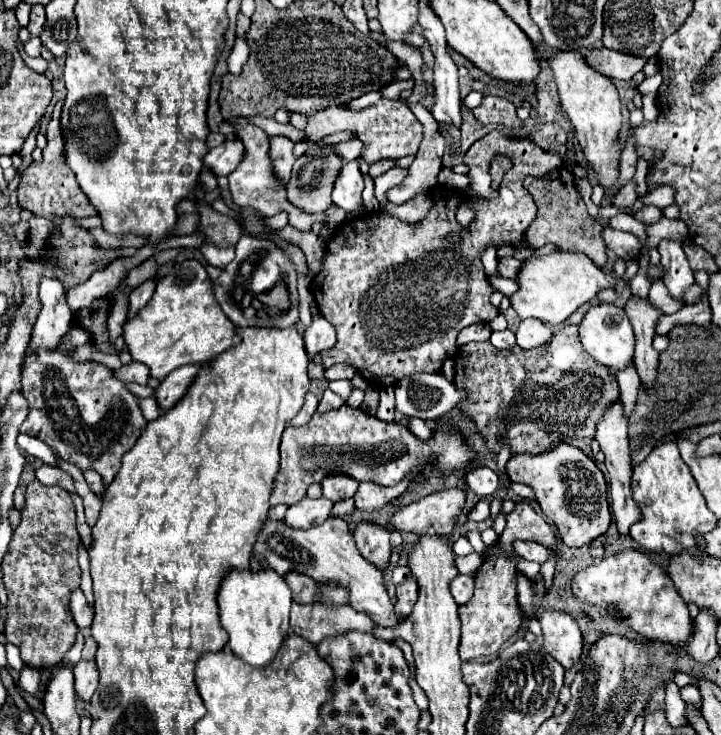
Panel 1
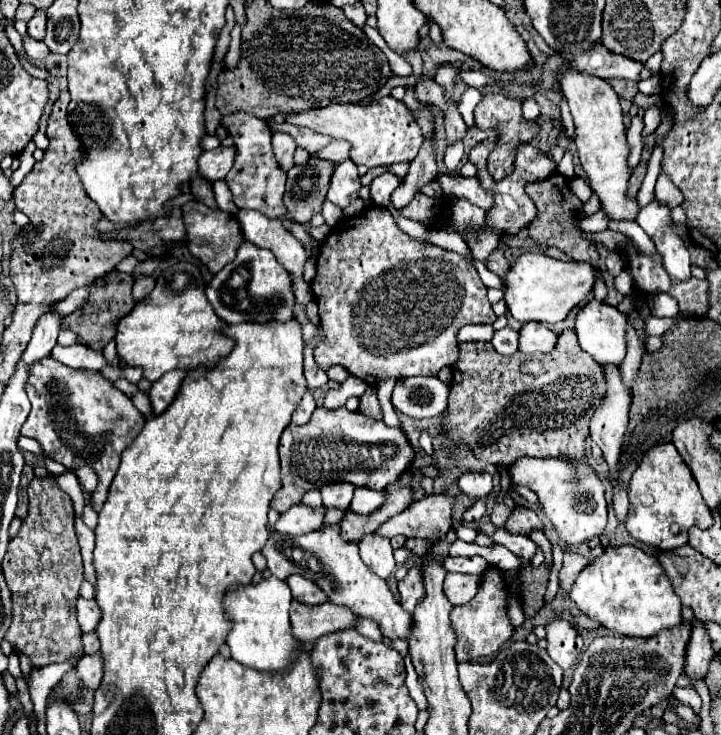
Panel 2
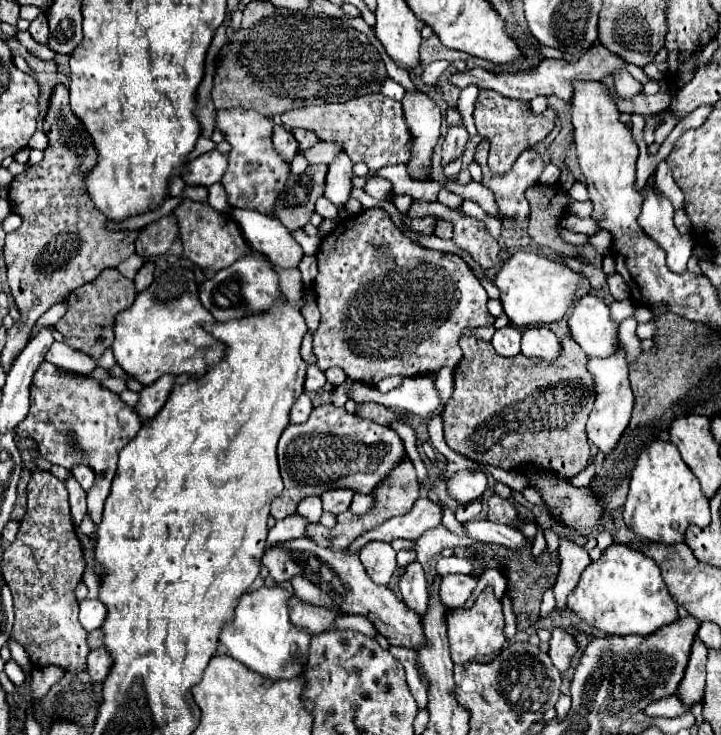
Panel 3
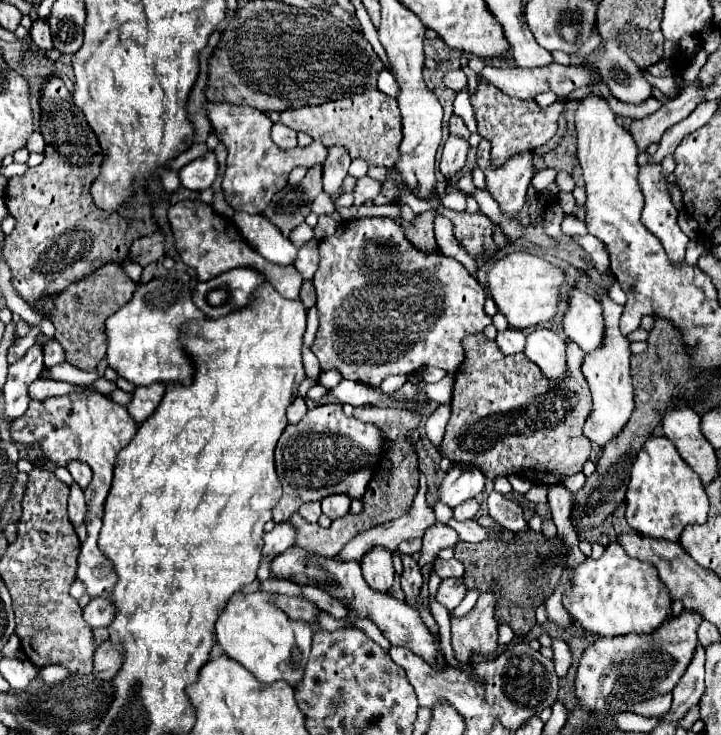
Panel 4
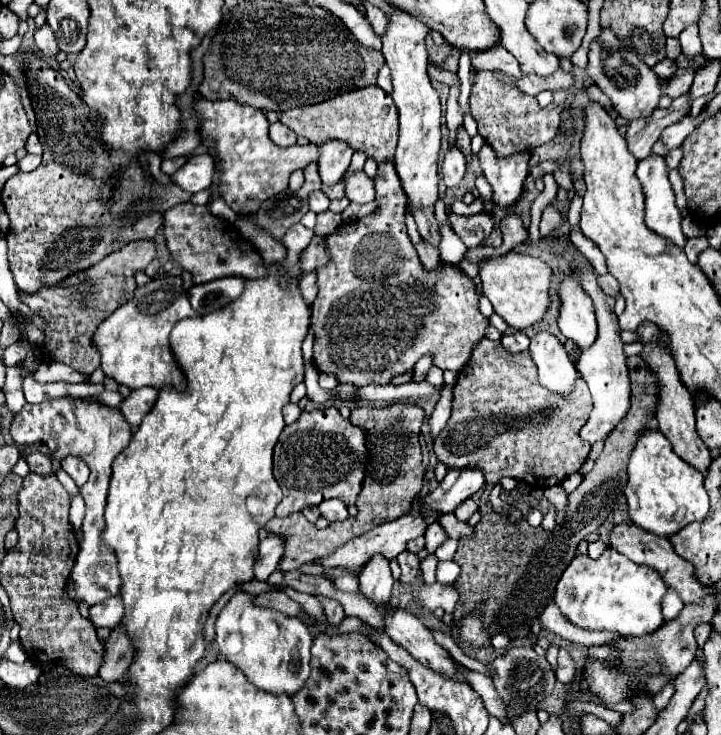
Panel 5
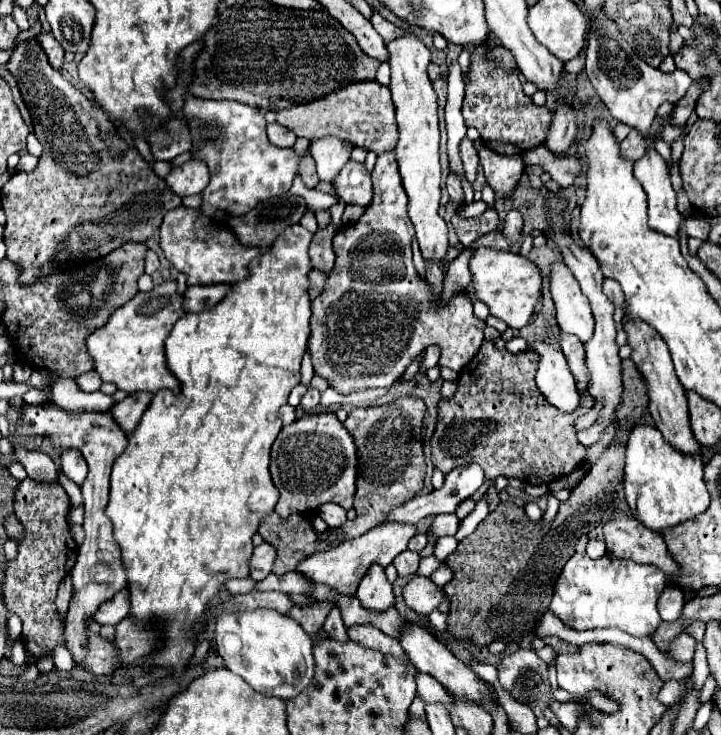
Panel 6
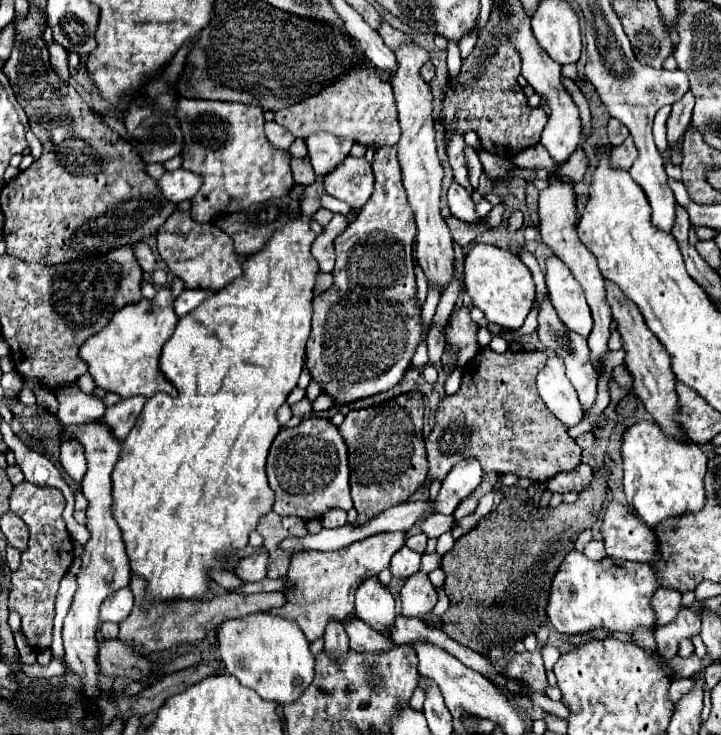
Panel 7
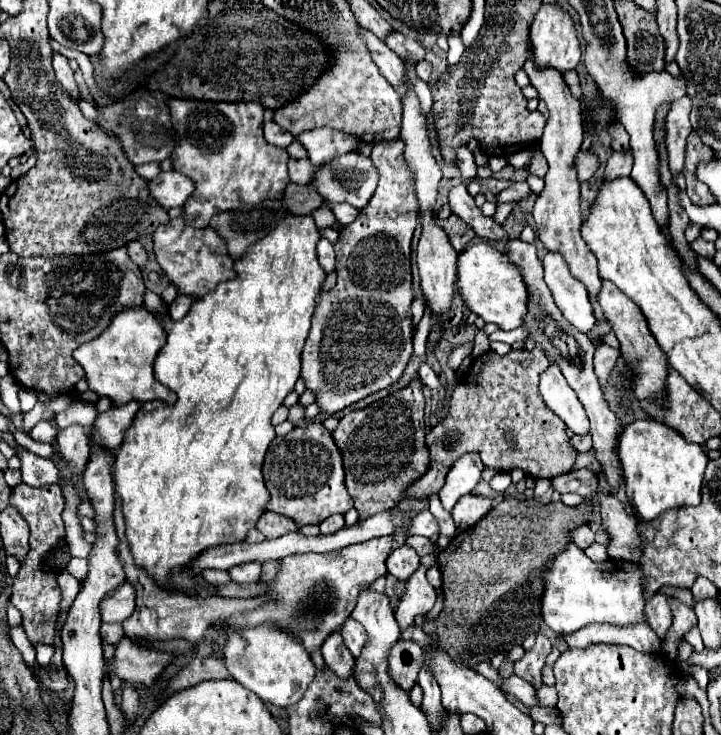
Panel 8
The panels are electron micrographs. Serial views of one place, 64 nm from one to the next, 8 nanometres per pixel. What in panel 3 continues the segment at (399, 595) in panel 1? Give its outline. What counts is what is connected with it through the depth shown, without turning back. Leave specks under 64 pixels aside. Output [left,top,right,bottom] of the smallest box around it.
[400,562,428,616]

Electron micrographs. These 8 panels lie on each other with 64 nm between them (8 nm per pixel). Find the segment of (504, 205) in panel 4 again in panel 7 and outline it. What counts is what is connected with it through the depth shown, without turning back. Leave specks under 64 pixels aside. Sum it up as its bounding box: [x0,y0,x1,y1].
[478,150,514,180]

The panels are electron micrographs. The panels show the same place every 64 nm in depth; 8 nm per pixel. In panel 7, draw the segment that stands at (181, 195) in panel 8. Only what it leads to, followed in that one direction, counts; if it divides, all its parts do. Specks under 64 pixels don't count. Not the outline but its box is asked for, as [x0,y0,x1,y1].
[158,168,200,204]

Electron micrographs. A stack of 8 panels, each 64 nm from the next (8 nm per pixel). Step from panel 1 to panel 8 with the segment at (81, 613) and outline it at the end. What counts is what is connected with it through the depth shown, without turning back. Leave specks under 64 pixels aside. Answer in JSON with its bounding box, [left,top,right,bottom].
[100,582,136,622]

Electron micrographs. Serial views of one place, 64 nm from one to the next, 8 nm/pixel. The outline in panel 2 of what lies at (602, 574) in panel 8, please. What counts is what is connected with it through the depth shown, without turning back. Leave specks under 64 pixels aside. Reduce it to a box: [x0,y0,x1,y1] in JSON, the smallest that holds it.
[570,546,684,638]

